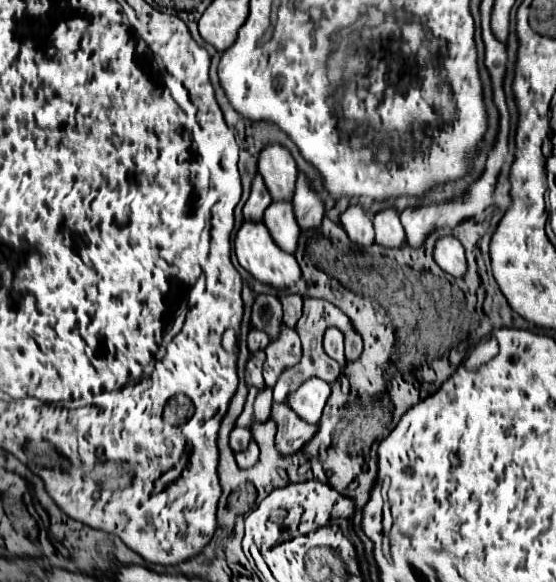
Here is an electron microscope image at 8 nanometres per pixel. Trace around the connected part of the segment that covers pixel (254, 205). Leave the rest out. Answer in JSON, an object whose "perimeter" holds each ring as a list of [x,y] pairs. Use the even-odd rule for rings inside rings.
{"perimeter":[[[257,175],[253,179],[253,189],[251,189],[251,197],[247,199],[245,207],[243,207],[243,217],[247,221],[253,221],[253,223],[263,223],[263,213],[265,209],[271,205],[271,197],[269,197],[269,191],[263,183],[263,177]]]}

